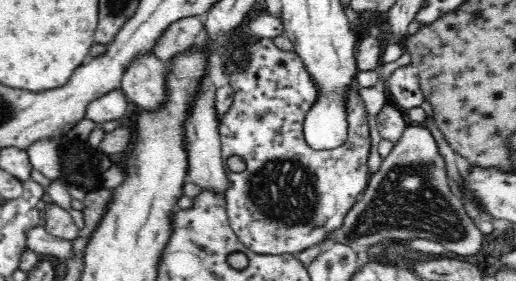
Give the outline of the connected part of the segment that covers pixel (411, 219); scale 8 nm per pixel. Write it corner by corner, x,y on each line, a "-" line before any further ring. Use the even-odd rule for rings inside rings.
408,123
406,131
395,142
394,149
383,157
378,172
371,174
368,186
360,194
357,203
344,215
342,223
334,231
326,233
325,241
348,246
357,252
362,249
369,250
388,240
426,239
441,244
446,251
462,258
478,255
485,236
468,216
461,197
452,191
446,172
446,165
428,127

